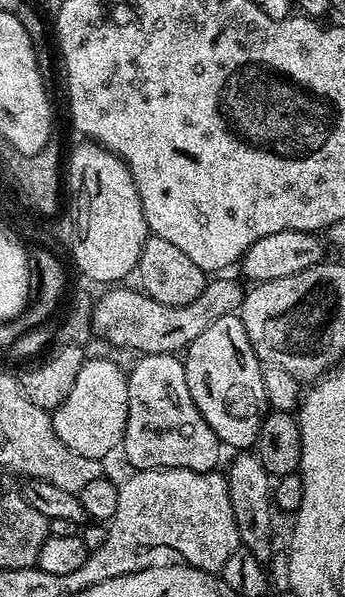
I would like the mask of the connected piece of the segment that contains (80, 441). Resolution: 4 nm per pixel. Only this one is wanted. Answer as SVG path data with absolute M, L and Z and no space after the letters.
M91 357L80 368L68 400L60 404L50 414L52 428L60 438L60 444L72 448L79 456L88 456L106 460L113 450L122 444L124 428L128 420L128 384L127 375L114 362L106 358Z

